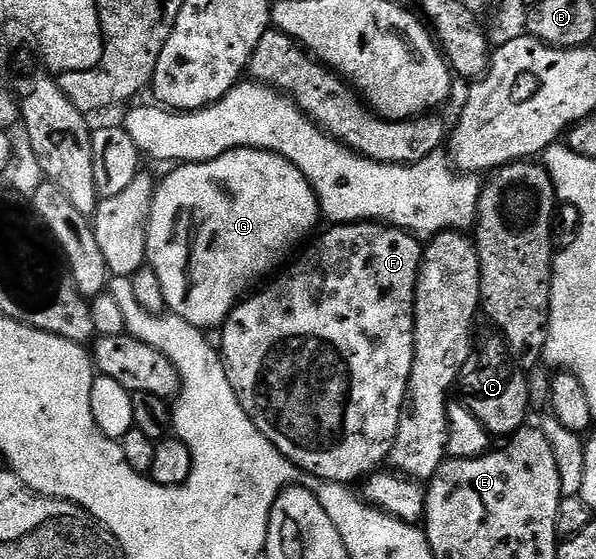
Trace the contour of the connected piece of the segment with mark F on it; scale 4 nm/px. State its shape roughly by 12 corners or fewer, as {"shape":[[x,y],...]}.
{"shape":[[331,225],[220,327],[309,477],[389,459],[424,246]]}

